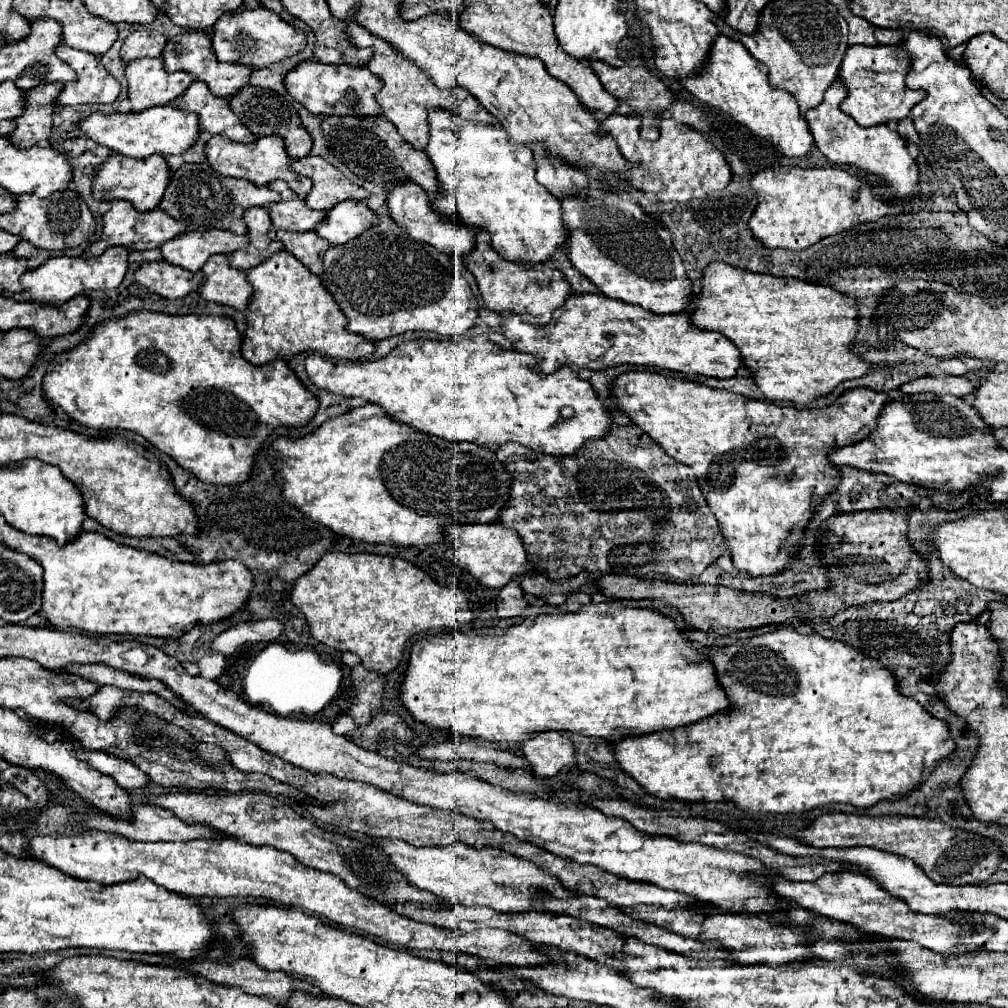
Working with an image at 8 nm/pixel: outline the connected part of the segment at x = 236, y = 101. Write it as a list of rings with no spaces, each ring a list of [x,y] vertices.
[[[248,86],[248,88],[242,88],[236,96],[230,98],[230,106],[232,110],[242,118],[242,122],[258,136],[268,136],[268,134],[278,134],[284,138],[286,142],[286,150],[288,150],[288,156],[298,160],[298,158],[304,158],[304,156],[310,156],[310,150],[312,150],[312,136],[306,132],[306,128],[302,126],[300,122],[300,114],[294,106],[294,102],[282,94],[276,94],[272,90],[266,90],[266,88],[256,88],[256,86]]]

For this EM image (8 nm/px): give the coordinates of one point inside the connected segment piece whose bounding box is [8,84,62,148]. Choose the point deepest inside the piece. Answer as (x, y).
(35, 124)

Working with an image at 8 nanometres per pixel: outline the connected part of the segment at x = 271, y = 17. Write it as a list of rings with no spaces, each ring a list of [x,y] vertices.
[[[268,8],[258,10],[242,10],[236,14],[224,14],[214,24],[214,36],[212,36],[214,52],[220,62],[232,62],[232,64],[244,64],[250,68],[266,68],[274,62],[286,60],[306,46],[306,34],[304,30],[284,22],[278,14],[274,14]]]

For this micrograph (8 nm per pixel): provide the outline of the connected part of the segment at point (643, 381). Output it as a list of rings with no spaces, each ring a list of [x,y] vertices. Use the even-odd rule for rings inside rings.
[[[628,372],[616,378],[612,388],[618,406],[648,436],[652,436],[668,456],[676,462],[692,466],[700,490],[716,516],[720,530],[732,550],[734,566],[750,576],[772,576],[784,572],[804,544],[804,530],[816,516],[816,508],[838,486],[840,472],[828,460],[834,448],[850,446],[874,430],[876,418],[890,398],[870,388],[858,388],[842,394],[838,402],[826,410],[776,406],[764,400],[748,400],[746,396],[726,390],[714,390],[704,384],[664,376],[658,372]]]

